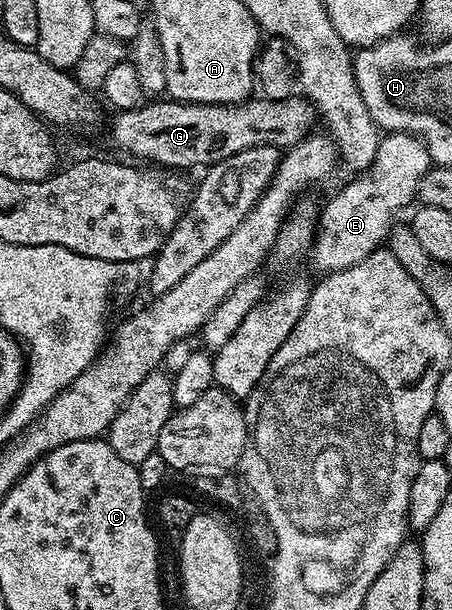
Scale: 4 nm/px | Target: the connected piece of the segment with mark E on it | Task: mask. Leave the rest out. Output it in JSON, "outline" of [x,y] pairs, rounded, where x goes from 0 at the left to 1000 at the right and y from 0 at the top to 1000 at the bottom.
{"outline":[[[861,216],[841,228],[832,257],[812,280],[792,284],[732,330],[712,336],[706,349],[706,370],[697,377],[697,397],[688,403],[684,428],[706,449],[743,446],[790,430],[799,430],[838,407],[858,398],[865,375],[885,359],[883,346],[907,328],[916,330],[927,320],[927,300],[940,292],[945,280],[956,275],[958,264],[949,246],[923,223],[903,216]]]}

